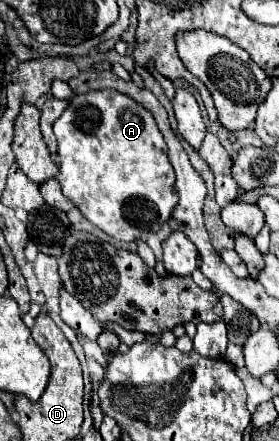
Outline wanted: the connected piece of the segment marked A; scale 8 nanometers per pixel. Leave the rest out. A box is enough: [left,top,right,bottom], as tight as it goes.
[53,89,177,241]

